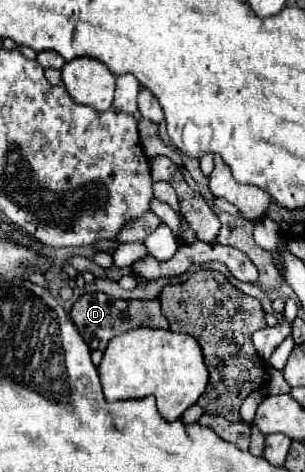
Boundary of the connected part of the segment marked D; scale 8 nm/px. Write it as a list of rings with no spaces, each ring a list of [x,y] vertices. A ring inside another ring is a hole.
[[[83,294],[81,298],[77,298],[73,302],[73,308],[69,312],[73,324],[77,326],[79,334],[83,336],[83,340],[89,344],[91,350],[105,350],[107,342],[113,336],[119,336],[121,332],[133,330],[133,328],[163,328],[167,330],[167,318],[161,312],[161,304],[159,300],[115,300],[107,294]]]

